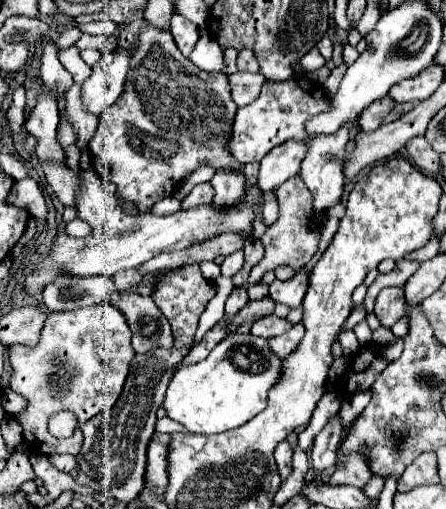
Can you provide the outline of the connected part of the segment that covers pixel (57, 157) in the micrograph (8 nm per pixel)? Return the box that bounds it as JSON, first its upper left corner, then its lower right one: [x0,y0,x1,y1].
[25,86,65,164]

